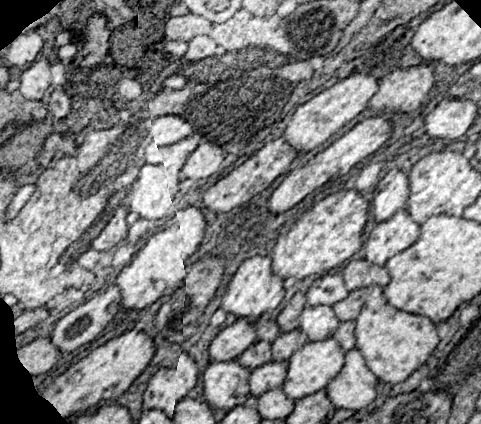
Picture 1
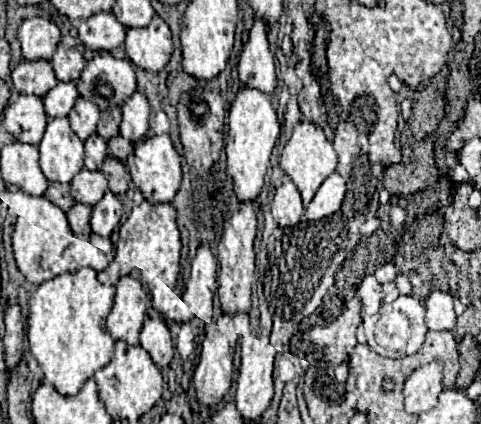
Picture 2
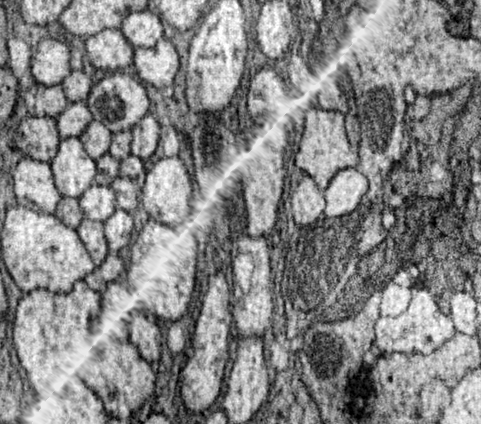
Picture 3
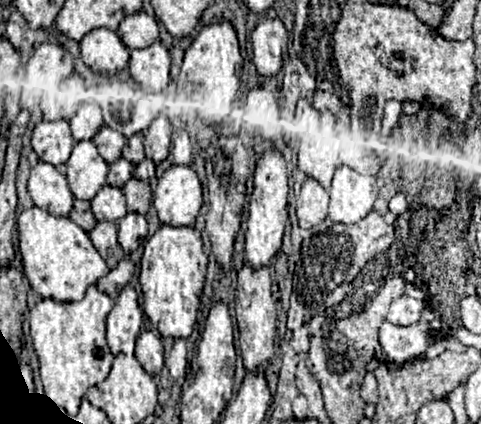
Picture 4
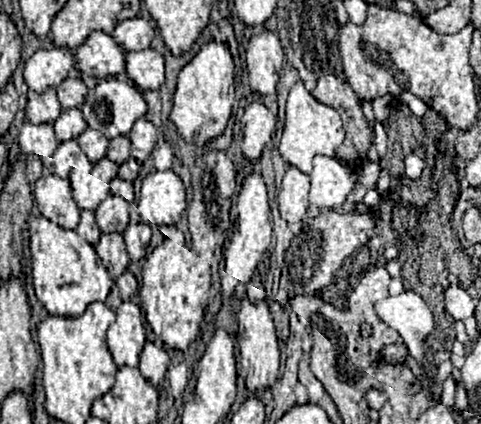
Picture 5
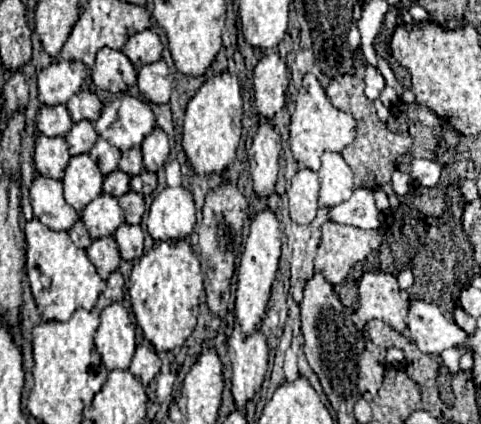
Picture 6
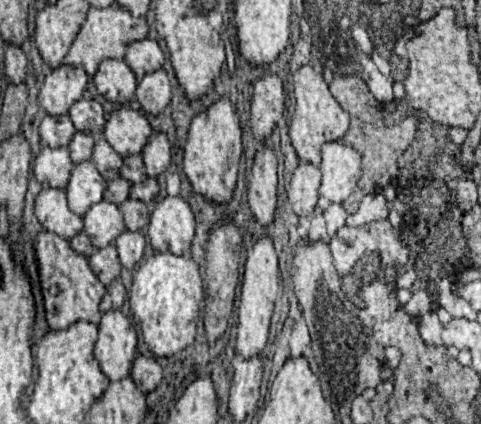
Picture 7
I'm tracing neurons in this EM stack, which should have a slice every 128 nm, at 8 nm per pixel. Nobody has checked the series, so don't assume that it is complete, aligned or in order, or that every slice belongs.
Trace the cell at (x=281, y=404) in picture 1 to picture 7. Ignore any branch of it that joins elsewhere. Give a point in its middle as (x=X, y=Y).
(x=82, y=145)

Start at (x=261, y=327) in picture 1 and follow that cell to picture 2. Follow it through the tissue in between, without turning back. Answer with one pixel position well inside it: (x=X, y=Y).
(x=119, y=148)

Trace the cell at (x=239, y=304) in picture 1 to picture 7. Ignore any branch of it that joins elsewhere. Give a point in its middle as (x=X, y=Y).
(x=171, y=228)

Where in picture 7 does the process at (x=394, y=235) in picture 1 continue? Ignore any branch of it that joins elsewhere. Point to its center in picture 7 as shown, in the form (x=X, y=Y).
(x=117, y=347)

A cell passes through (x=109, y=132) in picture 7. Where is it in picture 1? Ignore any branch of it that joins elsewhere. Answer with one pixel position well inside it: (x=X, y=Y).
(x=225, y=385)

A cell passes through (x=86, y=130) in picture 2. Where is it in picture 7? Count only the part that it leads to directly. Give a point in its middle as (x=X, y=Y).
(x=109, y=164)

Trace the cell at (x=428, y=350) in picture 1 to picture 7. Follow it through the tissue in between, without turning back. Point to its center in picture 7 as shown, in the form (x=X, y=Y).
(x=71, y=292)

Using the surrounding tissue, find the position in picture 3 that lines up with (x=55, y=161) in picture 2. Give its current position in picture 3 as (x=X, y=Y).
(x=64, y=172)

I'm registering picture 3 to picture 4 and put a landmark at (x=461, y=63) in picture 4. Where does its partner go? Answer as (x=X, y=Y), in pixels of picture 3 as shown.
(x=473, y=60)

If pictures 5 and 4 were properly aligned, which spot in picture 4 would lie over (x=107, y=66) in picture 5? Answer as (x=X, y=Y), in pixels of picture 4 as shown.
(x=109, y=71)

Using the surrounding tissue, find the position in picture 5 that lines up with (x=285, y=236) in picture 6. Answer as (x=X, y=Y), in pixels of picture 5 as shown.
(x=275, y=231)

